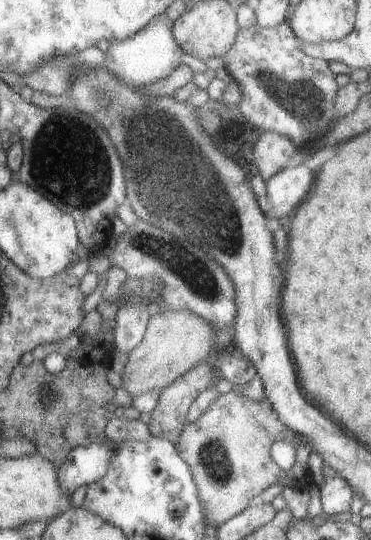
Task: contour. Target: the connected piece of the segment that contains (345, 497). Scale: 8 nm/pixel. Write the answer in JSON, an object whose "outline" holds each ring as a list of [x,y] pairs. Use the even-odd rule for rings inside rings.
{"outline":[[[337,476],[327,479],[313,479],[313,486],[316,487],[321,499],[323,516],[331,517],[340,511],[349,510],[352,493],[345,479]]]}

